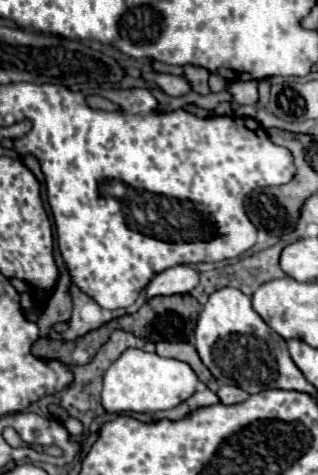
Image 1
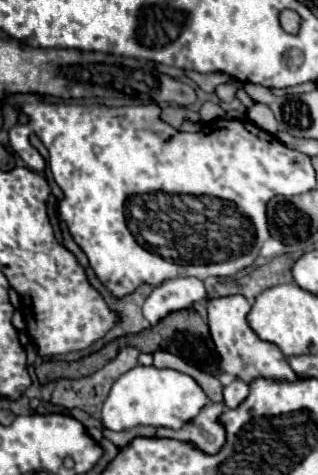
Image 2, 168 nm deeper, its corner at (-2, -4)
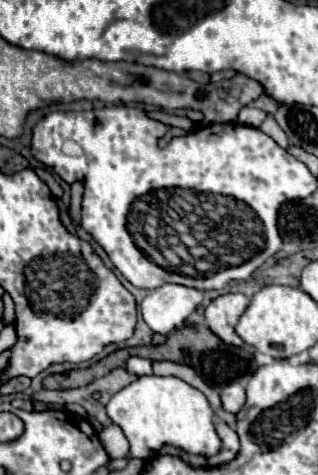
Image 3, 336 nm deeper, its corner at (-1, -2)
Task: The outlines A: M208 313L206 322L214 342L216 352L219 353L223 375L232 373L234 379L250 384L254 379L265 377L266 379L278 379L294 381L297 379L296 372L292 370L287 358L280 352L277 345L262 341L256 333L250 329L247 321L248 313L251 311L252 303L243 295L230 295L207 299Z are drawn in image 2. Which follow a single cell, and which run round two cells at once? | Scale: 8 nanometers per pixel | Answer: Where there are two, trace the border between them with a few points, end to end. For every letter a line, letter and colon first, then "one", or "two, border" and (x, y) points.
A: one

